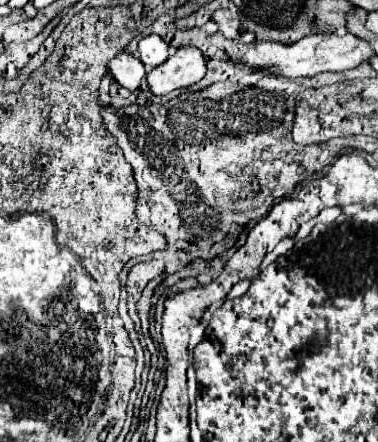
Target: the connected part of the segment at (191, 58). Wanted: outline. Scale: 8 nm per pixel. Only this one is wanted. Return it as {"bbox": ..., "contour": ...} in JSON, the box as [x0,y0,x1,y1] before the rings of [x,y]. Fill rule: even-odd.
{"bbox":[147,47,205,95],"contour":[[[179,47],[165,63],[147,73],[147,83],[155,95],[165,95],[201,81],[205,71],[205,57],[197,47]]]}

